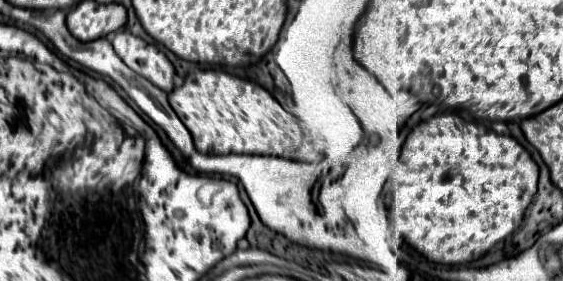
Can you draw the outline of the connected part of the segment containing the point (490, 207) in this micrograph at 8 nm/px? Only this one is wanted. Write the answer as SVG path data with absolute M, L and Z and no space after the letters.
M440 112L434 114L428 120L422 120L420 124L416 124L412 128L412 132L408 134L404 146L402 146L402 154L400 154L400 162L406 170L396 170L394 172L394 202L390 206L390 226L394 232L398 232L414 250L418 250L424 258L428 258L430 262L436 264L466 264L472 260L478 260L480 256L484 256L496 242L504 240L508 234L512 234L520 224L522 224L522 216L524 210L528 208L528 204L532 202L532 196L536 194L536 182L538 182L538 166L532 160L532 156L508 134L496 134L492 128L486 128L482 122L468 122L462 120L458 114L452 112Z

